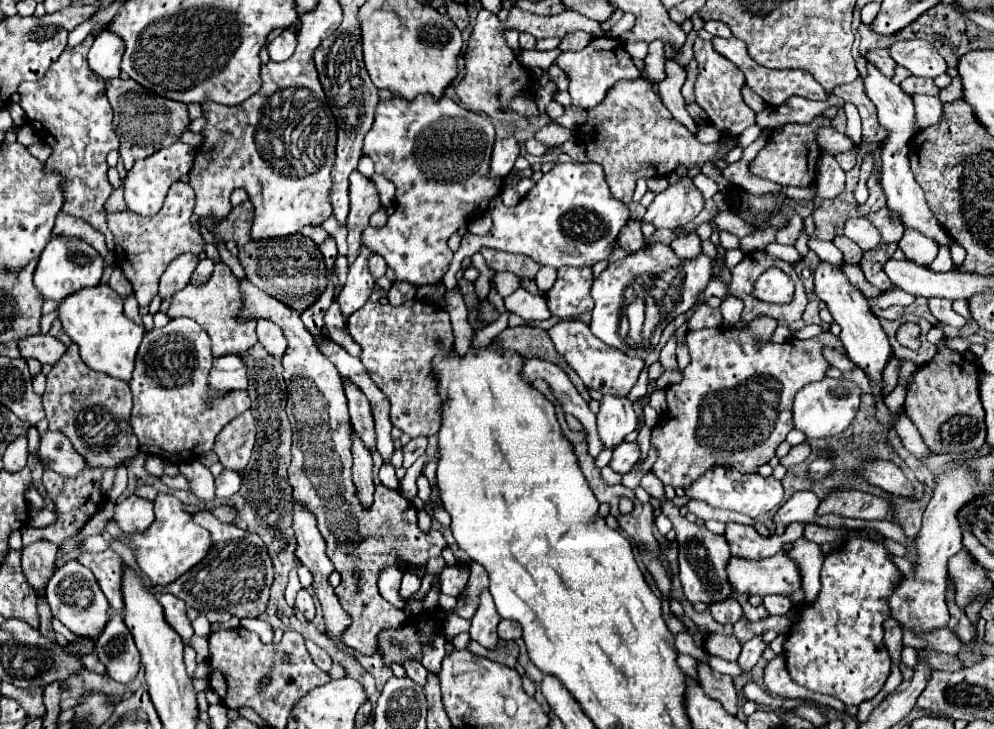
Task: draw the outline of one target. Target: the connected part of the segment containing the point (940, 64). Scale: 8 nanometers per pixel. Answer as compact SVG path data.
M922 39L894 43L890 47L890 55L898 65L906 67L916 77L934 79L946 73L946 61L928 41Z

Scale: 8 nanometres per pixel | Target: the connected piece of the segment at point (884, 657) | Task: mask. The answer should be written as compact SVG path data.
M850 539L840 551L824 557L822 591L816 603L802 609L792 635L784 643L786 669L798 685L832 695L848 707L858 707L880 693L892 665L882 641L882 623L888 619L888 597L900 577L888 555L876 539Z

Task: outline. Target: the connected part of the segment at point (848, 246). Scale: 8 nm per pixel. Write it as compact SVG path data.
M840 235L840 237L836 237L832 243L842 251L842 255L844 255L844 263L852 263L852 265L858 265L858 263L860 263L864 251L862 251L852 239Z

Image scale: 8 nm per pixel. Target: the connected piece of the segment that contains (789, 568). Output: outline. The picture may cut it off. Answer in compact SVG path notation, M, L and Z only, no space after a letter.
M782 551L770 559L760 559L760 561L748 561L748 559L732 557L728 563L728 579L730 579L736 593L750 593L750 595L760 595L760 597L786 595L792 599L794 605L804 603L802 577L800 577L798 563Z

